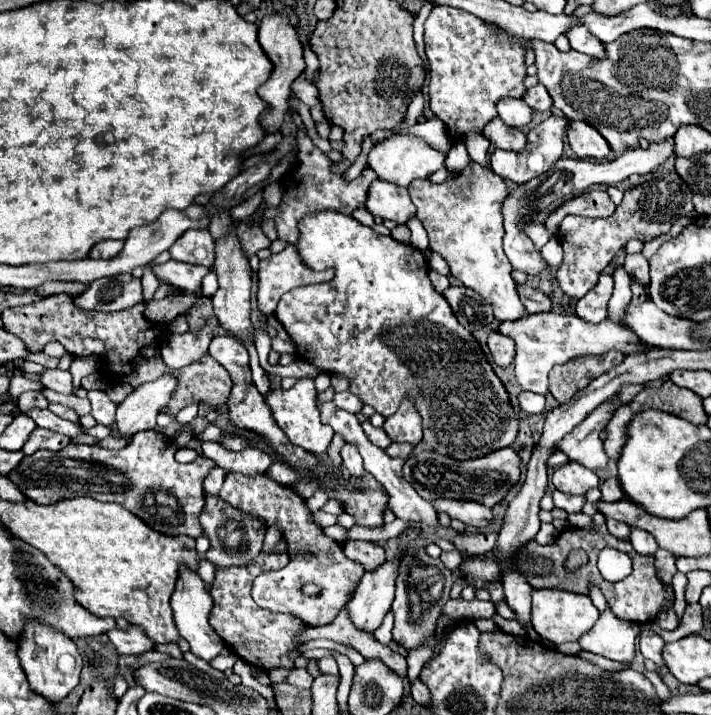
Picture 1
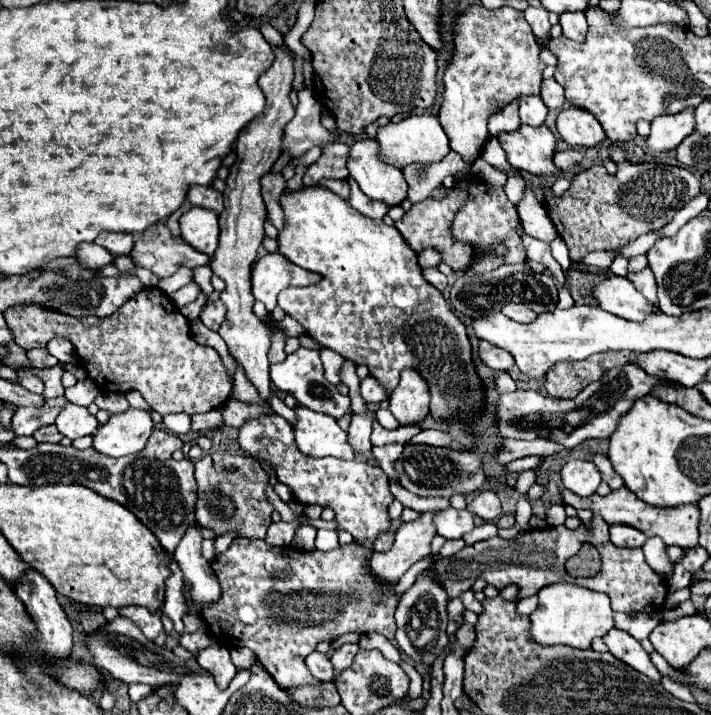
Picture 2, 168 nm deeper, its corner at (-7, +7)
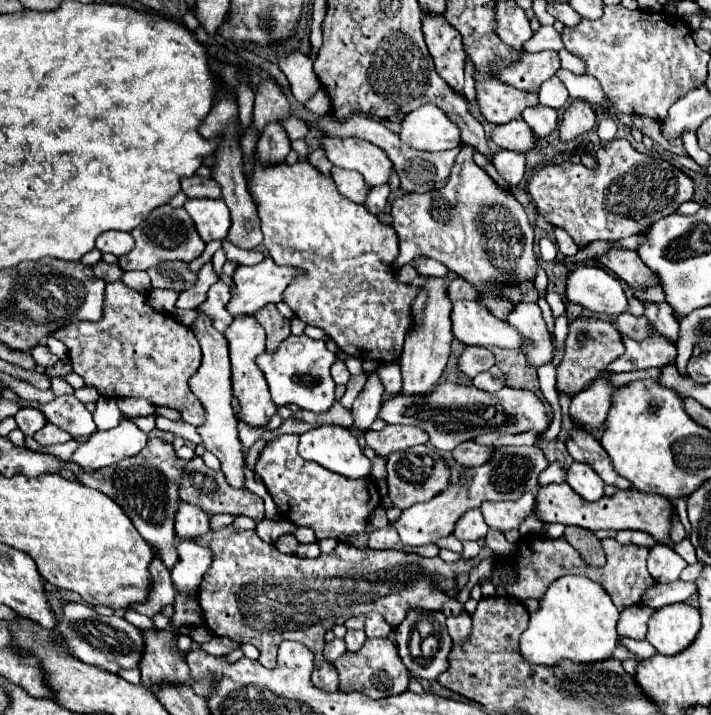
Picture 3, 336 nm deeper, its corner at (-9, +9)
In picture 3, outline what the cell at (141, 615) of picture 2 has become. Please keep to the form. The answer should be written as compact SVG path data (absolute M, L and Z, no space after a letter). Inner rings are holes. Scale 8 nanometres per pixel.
M155 557L153 563L151 563L151 577L153 577L153 587L151 587L151 595L149 600L145 603L137 603L125 607L125 609L118 609L114 611L114 614L123 617L127 611L137 611L137 613L143 613L147 615L149 619L153 619L157 613L161 613L161 609L169 603L173 603L175 599L175 589L173 589L173 583L171 583L171 575L169 571L165 569L165 565Z

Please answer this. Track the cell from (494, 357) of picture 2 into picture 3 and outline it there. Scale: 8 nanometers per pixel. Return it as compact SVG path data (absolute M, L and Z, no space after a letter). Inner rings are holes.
M465 347L465 351L459 357L459 369L467 375L467 377L475 377L483 371L489 371L495 365L495 355L485 349L485 347Z

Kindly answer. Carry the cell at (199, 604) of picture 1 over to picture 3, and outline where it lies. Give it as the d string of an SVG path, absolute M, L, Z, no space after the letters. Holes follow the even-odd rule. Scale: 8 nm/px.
M181 503L177 517L175 517L175 533L179 541L193 541L203 537L209 531L209 517L203 509L193 507L189 503Z

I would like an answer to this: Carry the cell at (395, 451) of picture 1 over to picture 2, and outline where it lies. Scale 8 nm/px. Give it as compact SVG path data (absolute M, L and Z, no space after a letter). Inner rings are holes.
M423 429L417 437L413 437L411 443L423 443L423 445L433 445L433 447L451 447L453 439L449 433L435 431L435 429Z

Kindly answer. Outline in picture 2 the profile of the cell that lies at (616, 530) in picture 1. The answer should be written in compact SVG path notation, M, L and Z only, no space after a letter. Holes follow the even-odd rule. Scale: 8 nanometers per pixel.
M611 525L609 529L611 541L617 547L643 547L647 537L643 533L637 533L637 529L629 529L629 525Z

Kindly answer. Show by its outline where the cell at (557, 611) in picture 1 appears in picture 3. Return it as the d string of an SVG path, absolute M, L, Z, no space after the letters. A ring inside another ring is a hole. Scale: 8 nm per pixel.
M567 575L547 589L539 609L531 613L529 627L521 635L521 653L535 665L553 665L559 659L571 659L577 663L603 661L611 657L617 647L617 619L619 611L599 583L587 577Z

